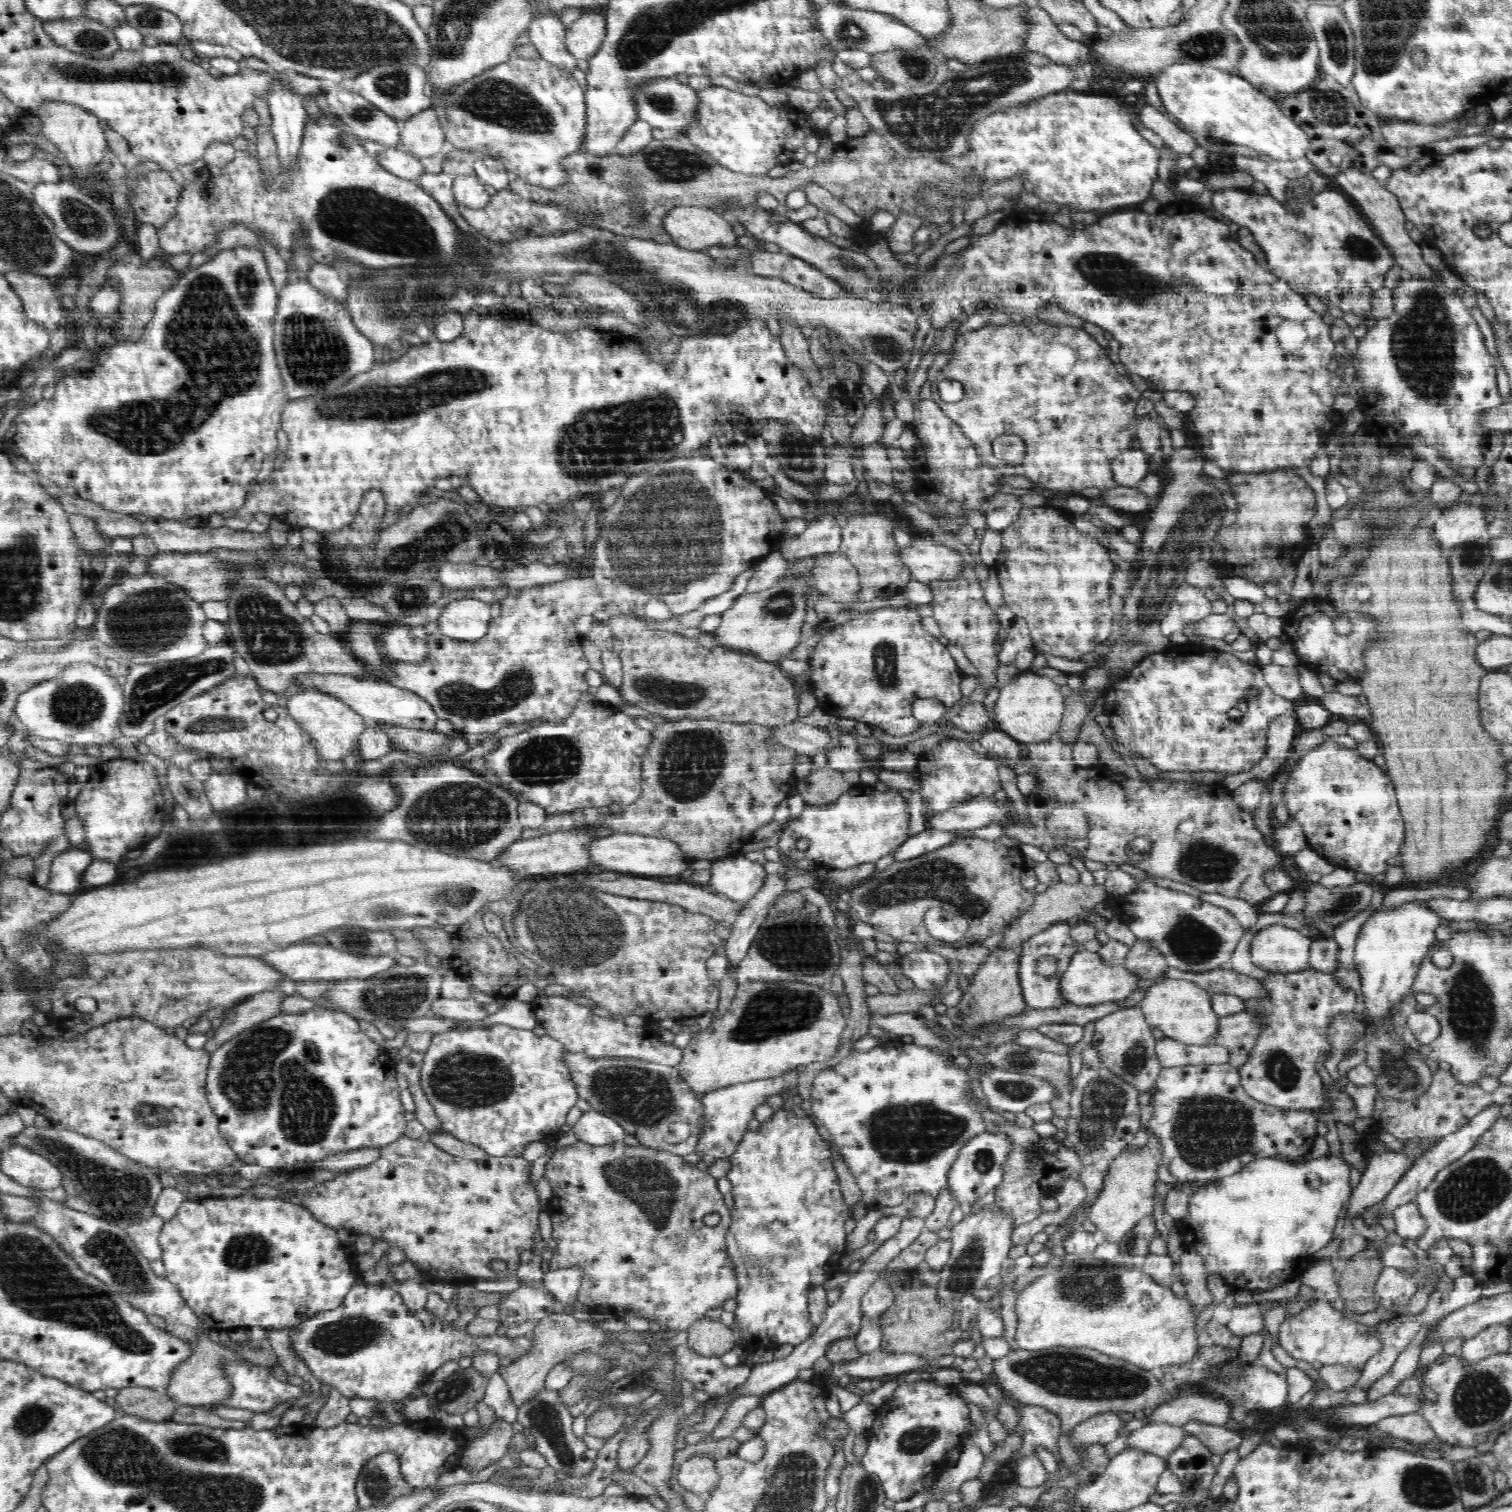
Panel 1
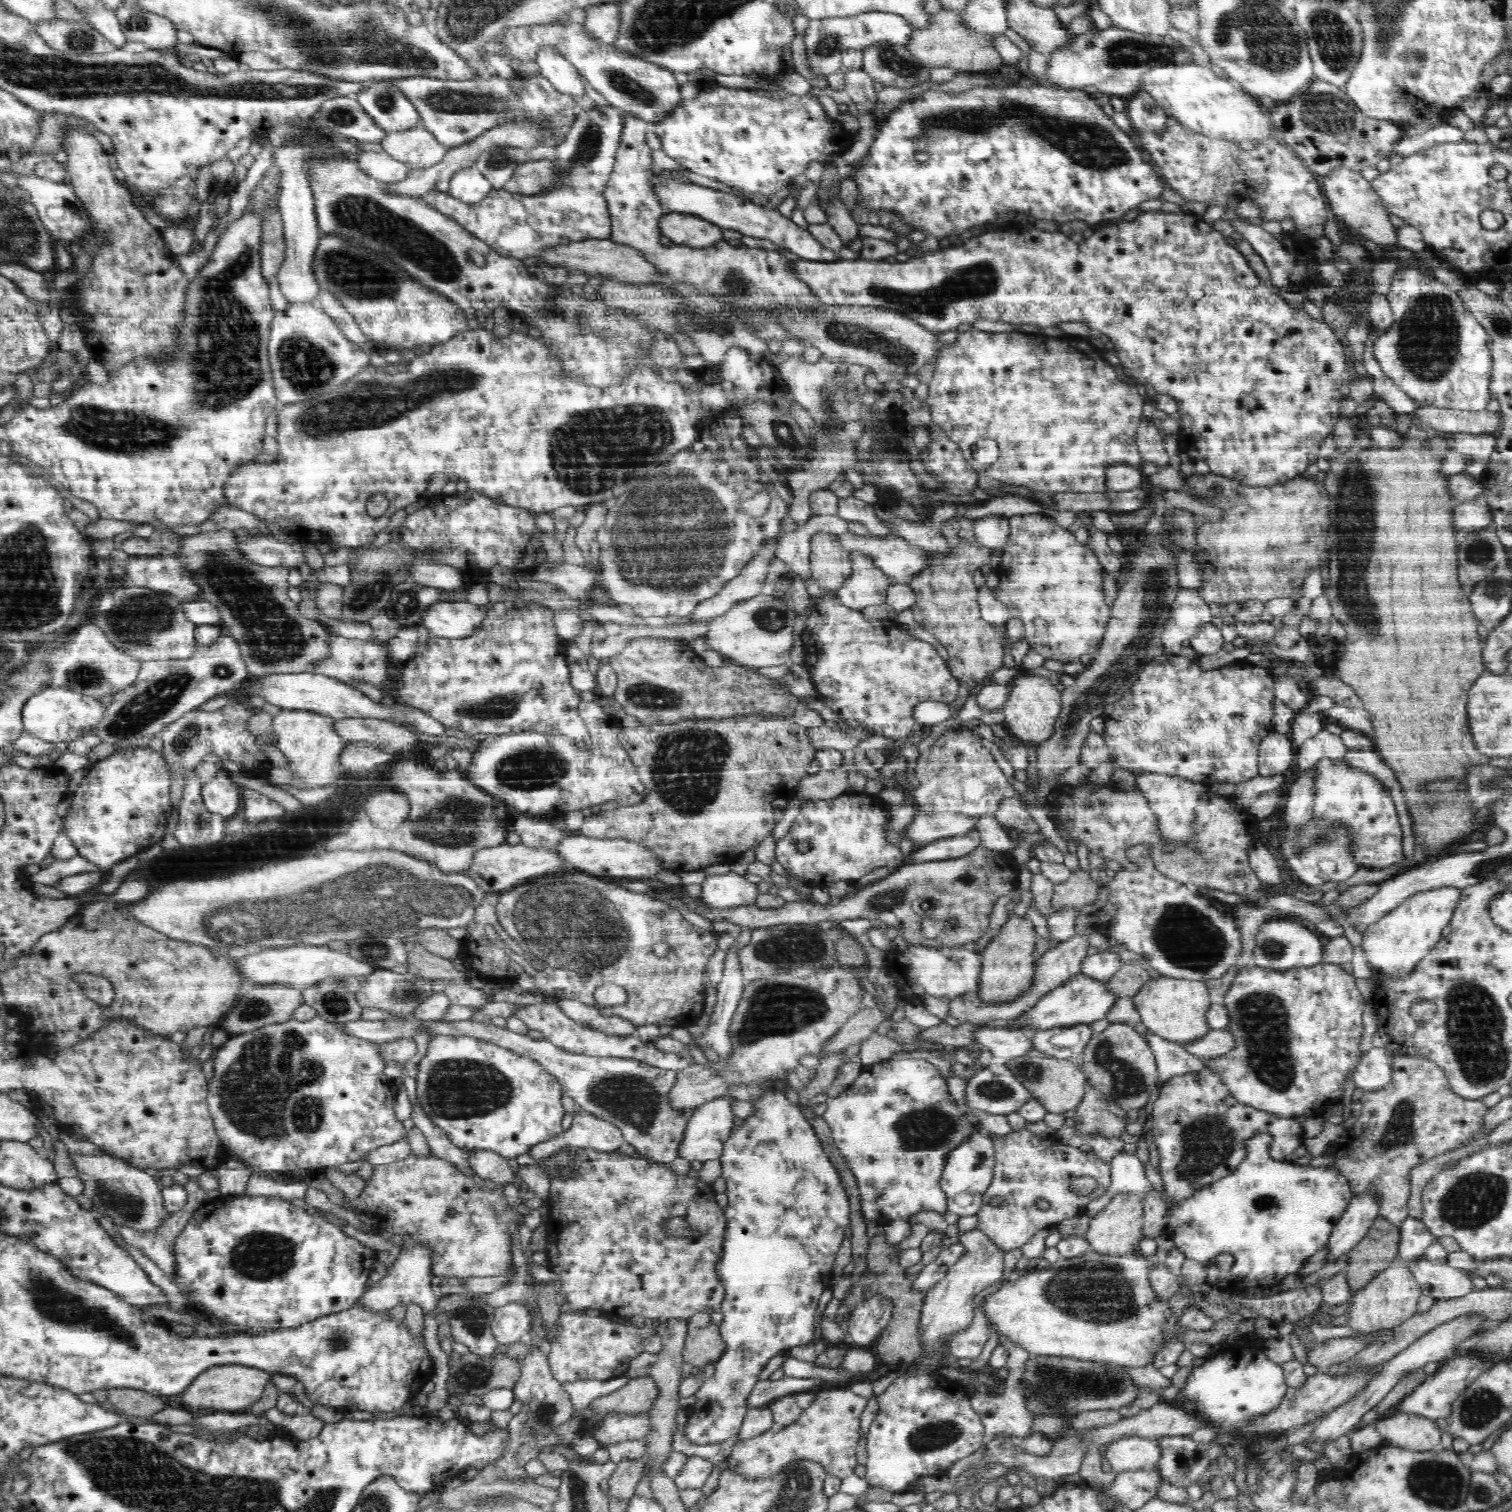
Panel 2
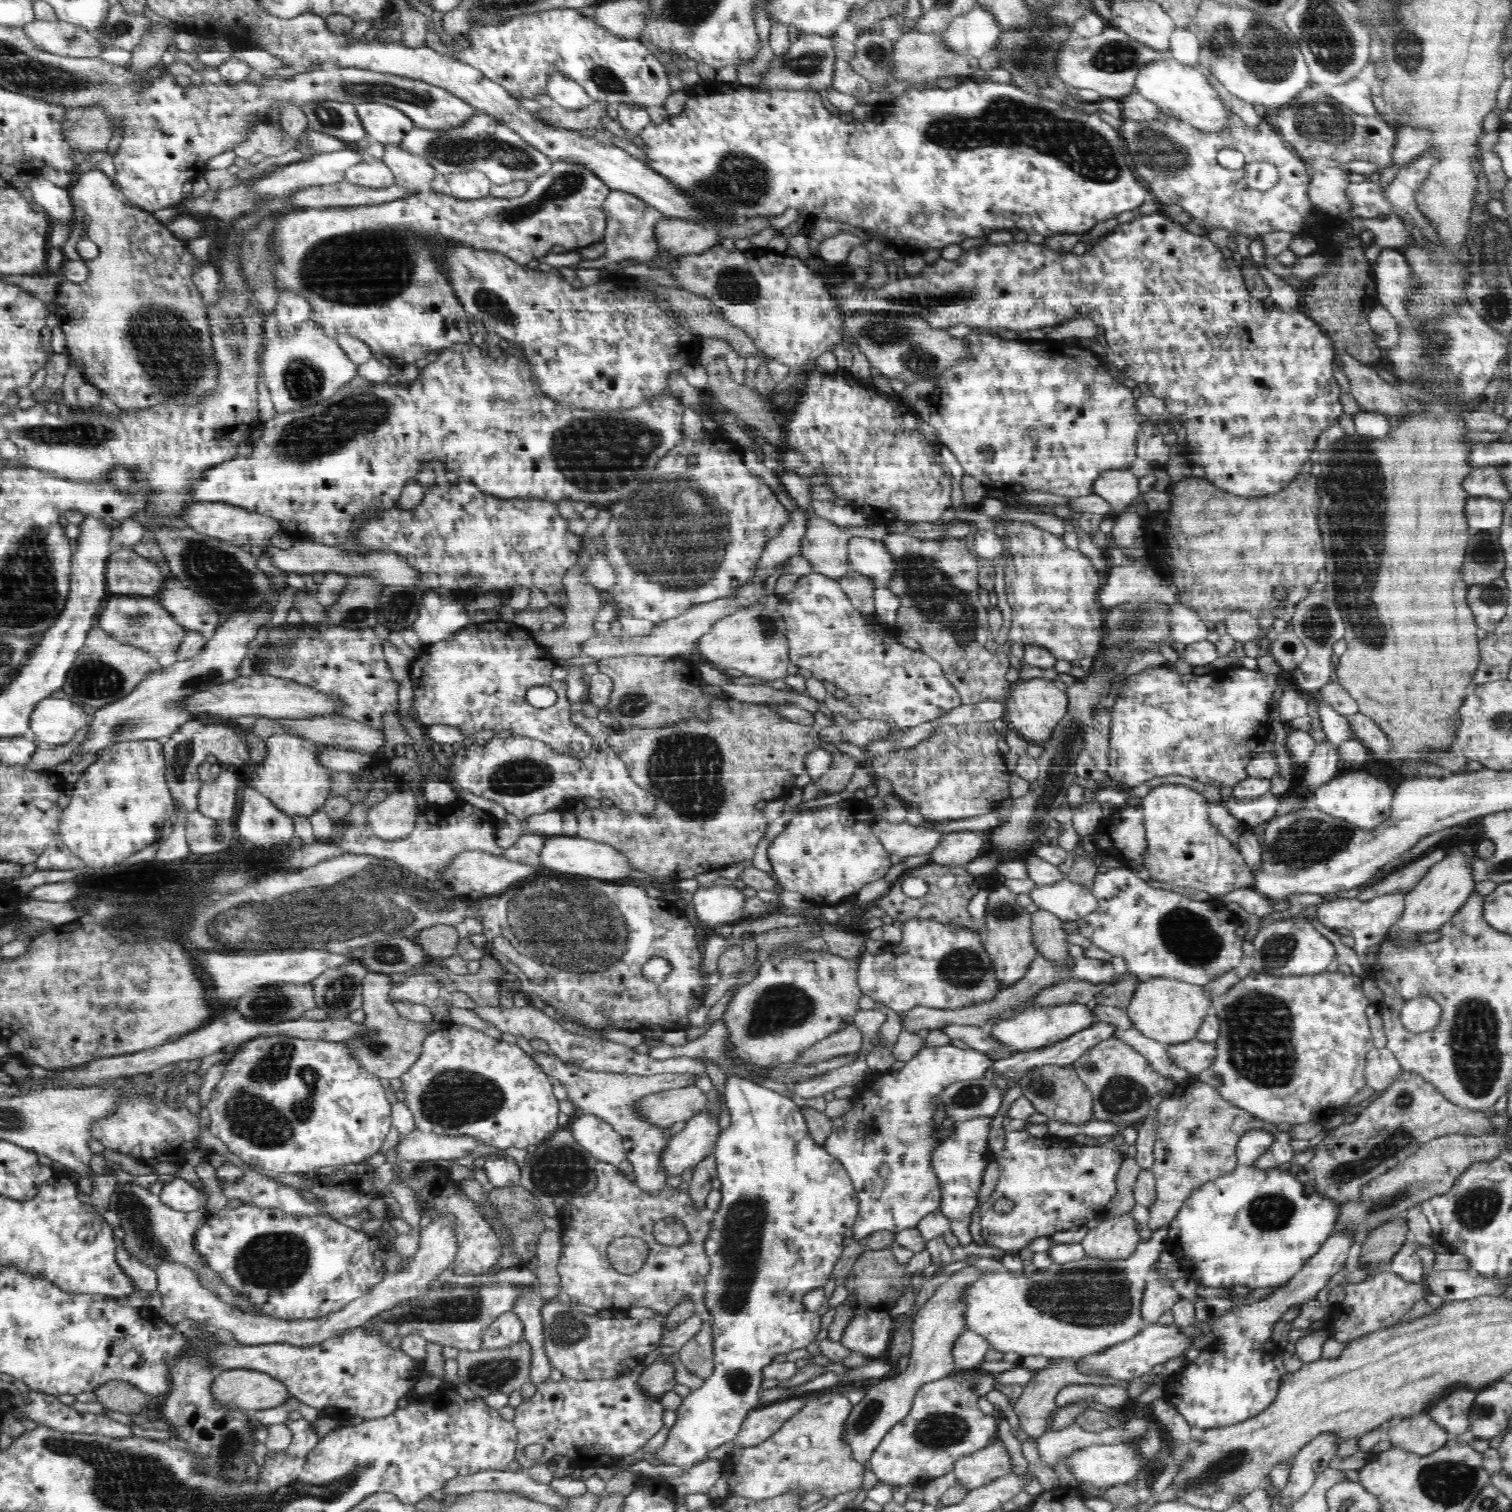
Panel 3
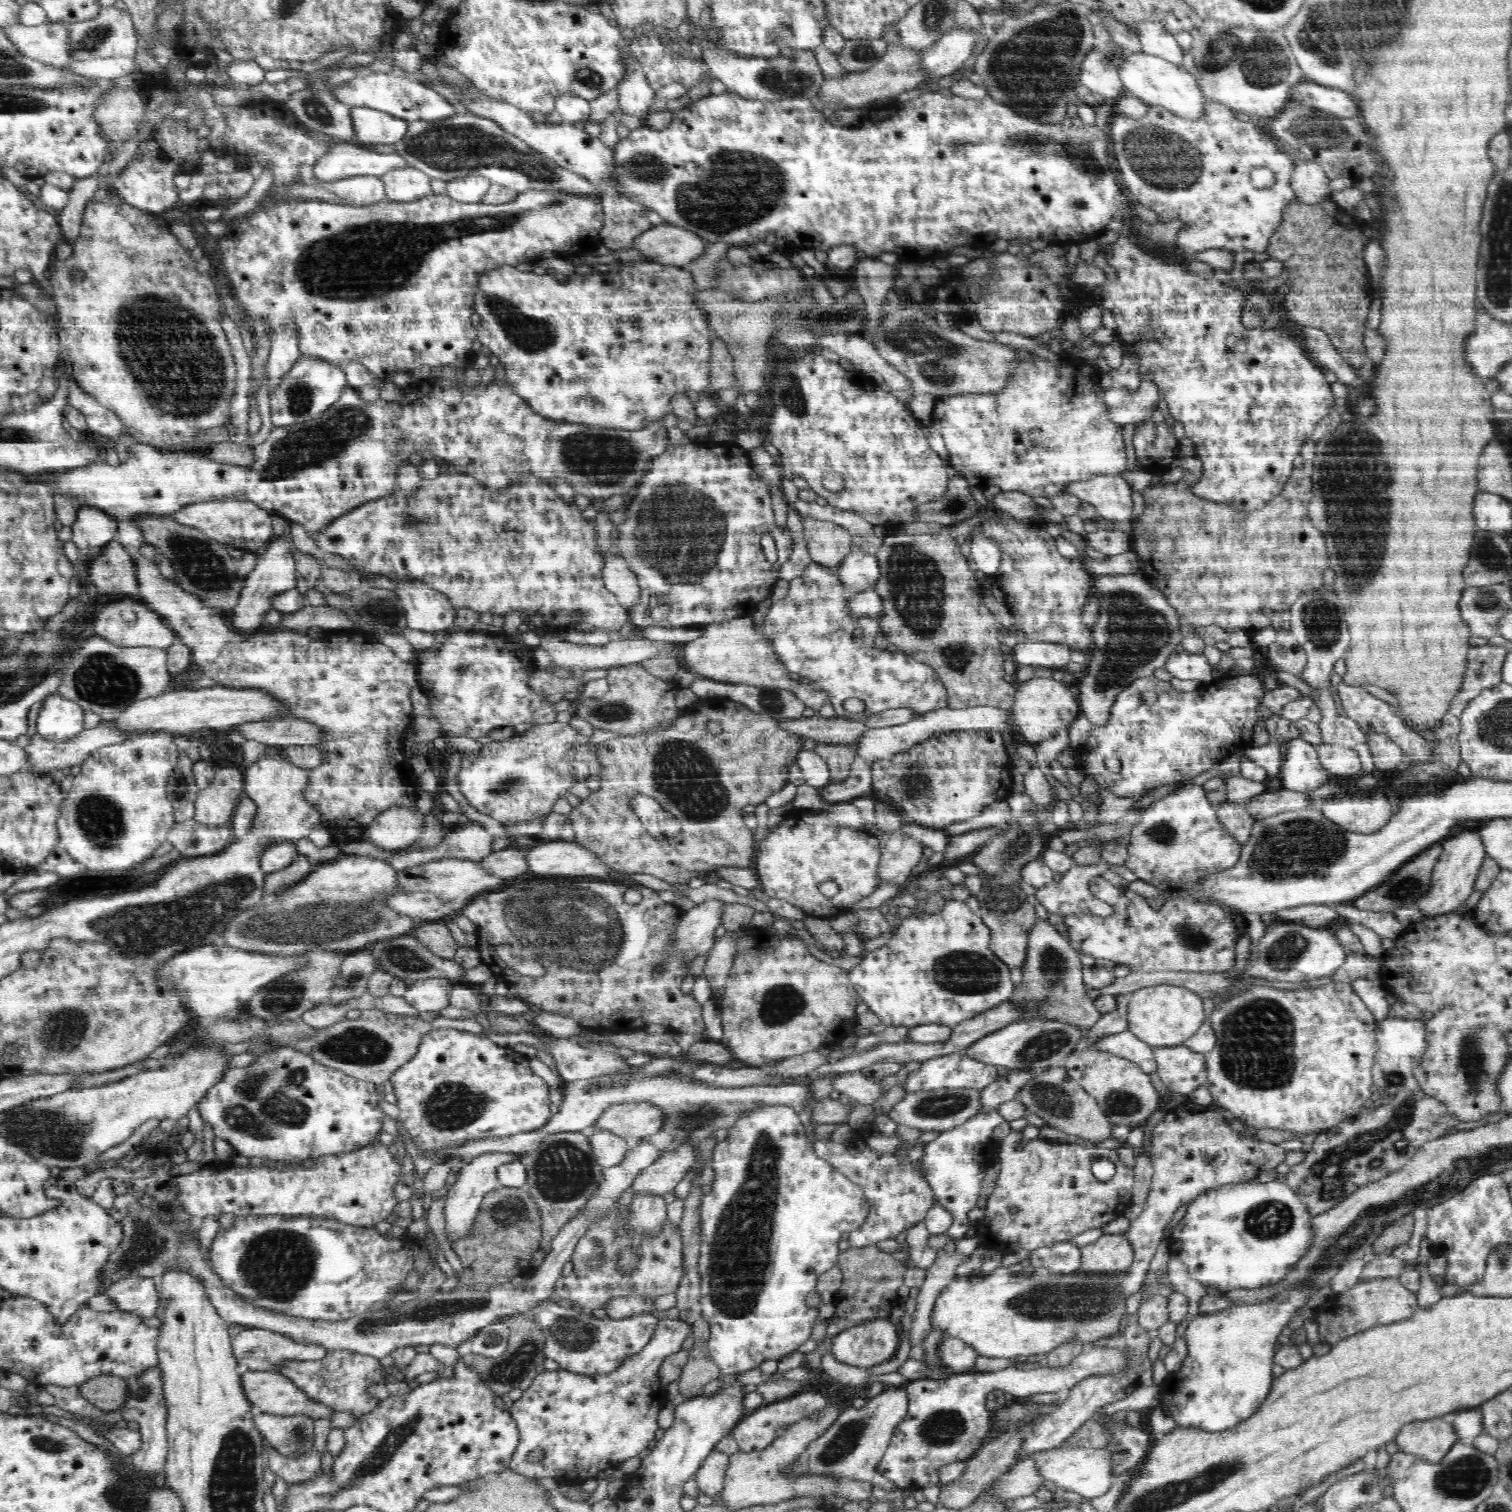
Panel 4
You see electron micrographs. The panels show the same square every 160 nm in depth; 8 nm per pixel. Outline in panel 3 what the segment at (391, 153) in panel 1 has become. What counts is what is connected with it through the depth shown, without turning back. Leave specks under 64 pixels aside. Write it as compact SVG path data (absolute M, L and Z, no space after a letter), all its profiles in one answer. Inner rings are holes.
M371 157L366 163L351 167L345 174L345 180L366 188L388 188L394 182L394 175L382 159Z

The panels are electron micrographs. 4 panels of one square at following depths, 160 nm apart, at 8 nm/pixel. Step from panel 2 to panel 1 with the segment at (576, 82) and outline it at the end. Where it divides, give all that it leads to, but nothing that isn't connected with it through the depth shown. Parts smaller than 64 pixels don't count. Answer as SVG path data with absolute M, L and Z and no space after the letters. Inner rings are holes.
M538 10L534 18L528 30L530 43L534 44L534 49L546 63L571 74L577 68L577 60L566 49L567 30L560 20L560 15Z

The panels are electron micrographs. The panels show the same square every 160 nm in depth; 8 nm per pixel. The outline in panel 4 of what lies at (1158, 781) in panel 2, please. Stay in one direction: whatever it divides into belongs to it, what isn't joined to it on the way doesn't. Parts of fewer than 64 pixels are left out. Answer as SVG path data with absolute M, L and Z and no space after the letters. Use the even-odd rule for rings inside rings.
M1180 786L1172 794L1154 801L1149 808L1141 810L1140 822L1132 827L1129 834L1125 860L1126 868L1130 868L1138 879L1153 884L1162 891L1180 890L1209 874L1232 868L1239 861L1243 844L1218 820L1214 806L1205 797L1204 786Z

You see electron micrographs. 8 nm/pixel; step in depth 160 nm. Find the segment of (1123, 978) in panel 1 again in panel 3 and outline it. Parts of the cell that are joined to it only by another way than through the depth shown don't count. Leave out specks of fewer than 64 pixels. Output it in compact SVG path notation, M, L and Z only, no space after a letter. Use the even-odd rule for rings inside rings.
M1063 1004L1060 1007L1041 1007L1014 1015L1004 1021L998 1021L989 1027L992 1037L996 1037L1000 1045L1010 1049L1010 1053L1026 1053L1051 1046L1070 1036L1089 1028L1094 1024L1094 1015L1090 1011L1091 1004Z

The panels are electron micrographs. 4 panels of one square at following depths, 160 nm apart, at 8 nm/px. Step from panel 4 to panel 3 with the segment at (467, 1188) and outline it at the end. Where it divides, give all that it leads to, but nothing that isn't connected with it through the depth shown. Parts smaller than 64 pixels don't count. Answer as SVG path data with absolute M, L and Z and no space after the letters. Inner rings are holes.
M442 1213L421 1229L419 1248L412 1258L403 1259L399 1269L394 1273L387 1273L382 1282L370 1288L364 1296L349 1302L342 1310L330 1313L317 1319L277 1319L268 1315L252 1316L244 1314L231 1306L224 1304L213 1292L206 1290L200 1284L195 1272L178 1263L163 1263L158 1269L157 1289L160 1292L162 1306L154 1316L162 1318L169 1325L177 1324L185 1318L210 1324L214 1328L226 1328L234 1333L239 1344L278 1344L285 1342L294 1346L308 1348L314 1344L322 1344L332 1336L340 1336L356 1326L363 1325L369 1318L393 1309L396 1305L408 1302L436 1285L436 1279L455 1262L458 1252L458 1239L454 1237L454 1222L452 1213Z

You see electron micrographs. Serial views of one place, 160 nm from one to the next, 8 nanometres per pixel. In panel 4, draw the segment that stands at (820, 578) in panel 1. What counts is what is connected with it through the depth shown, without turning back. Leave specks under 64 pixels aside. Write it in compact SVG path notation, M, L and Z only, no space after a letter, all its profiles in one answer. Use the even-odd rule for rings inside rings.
M804 517L802 524L804 539L813 563L820 564L838 574L840 564L854 548L853 537L843 526L829 521Z

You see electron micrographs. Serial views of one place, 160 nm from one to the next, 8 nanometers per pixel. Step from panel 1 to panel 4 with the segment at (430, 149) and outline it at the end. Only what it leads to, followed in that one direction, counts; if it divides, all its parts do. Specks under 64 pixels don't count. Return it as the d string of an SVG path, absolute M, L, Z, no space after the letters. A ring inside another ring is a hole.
M408 166L404 169L397 169L381 176L385 185L385 200L396 202L414 202L431 193L432 178L420 170Z

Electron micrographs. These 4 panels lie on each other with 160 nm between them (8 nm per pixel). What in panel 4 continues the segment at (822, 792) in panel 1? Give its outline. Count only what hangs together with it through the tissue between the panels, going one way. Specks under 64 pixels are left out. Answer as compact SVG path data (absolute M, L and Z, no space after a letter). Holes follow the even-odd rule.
M816 743L817 752L829 766L832 781L843 781L848 775L851 764L857 756L858 743L847 745Z

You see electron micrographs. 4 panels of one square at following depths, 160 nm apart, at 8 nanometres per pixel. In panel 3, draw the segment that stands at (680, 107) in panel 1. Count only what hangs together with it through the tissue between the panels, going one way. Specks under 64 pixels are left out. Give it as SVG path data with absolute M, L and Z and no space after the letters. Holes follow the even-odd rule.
M554 9L518 15L500 24L474 24L462 43L465 45L463 52L454 53L454 59L478 69L488 80L502 86L516 99L535 100L536 96L540 98L540 94L546 94L550 73L556 72L575 80L594 101L606 102L613 106L664 106L668 96L672 94L668 70L652 55L642 40L619 38L592 17L582 15L578 9Z

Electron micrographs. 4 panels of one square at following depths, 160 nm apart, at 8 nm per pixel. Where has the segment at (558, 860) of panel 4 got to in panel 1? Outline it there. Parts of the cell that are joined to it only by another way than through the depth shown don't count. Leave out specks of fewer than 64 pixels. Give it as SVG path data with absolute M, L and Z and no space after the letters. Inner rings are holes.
M605 833L594 839L588 846L590 864L600 866L602 870L611 870L617 874L638 874L638 876L674 876L689 868L681 848L667 838L642 836L636 833Z

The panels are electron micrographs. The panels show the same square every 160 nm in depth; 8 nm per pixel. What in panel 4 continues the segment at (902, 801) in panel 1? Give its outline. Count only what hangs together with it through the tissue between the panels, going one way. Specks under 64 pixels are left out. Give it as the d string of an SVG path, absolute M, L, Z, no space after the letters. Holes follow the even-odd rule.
M803 811L794 818L784 819L775 829L770 830L766 838L764 838L764 840L756 846L756 854L752 864L753 868L756 870L757 877L759 878L759 887L766 892L770 898L780 898L780 900L790 902L792 906L800 908L806 916L833 918L838 915L844 915L851 909L854 902L858 902L874 892L874 889L880 884L879 878L877 877L877 868L879 867L880 859L881 847L878 839L869 832L848 827L840 828L837 822L834 824L831 820L829 820L829 818L825 818L825 816L818 811ZM827 880L834 880L834 882L837 882L839 886L839 893L834 897L825 897L818 889L818 886Z

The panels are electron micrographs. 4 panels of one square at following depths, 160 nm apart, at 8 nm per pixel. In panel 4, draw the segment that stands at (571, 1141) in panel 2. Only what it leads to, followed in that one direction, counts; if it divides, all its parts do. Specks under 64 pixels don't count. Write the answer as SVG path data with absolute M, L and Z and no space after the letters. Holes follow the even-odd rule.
M597 1129L588 1139L599 1168L618 1166L629 1151L624 1138L607 1131Z

